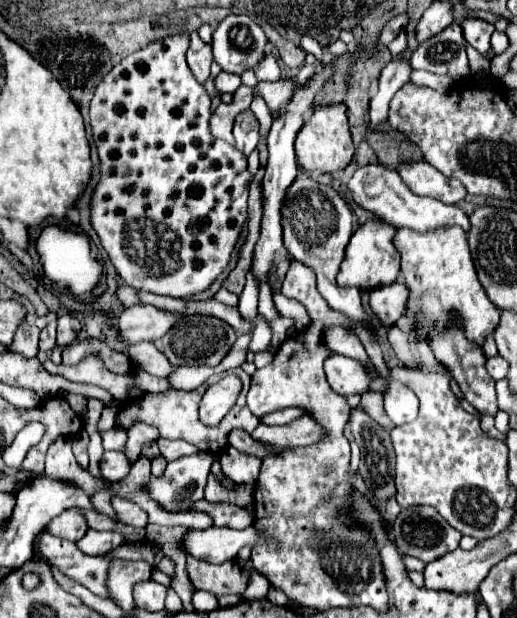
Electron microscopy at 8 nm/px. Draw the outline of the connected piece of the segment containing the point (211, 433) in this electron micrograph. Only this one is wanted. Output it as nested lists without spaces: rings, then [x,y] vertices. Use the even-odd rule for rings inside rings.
[[[234,368],[232,374],[236,374],[240,380],[242,380],[242,392],[238,396],[238,402],[232,406],[232,410],[224,416],[224,420],[216,426],[216,428],[208,428],[204,426],[199,419],[198,409],[200,406],[200,400],[208,388],[208,384],[202,384],[200,388],[192,390],[192,392],[184,392],[184,390],[172,390],[172,392],[166,392],[166,394],[144,394],[140,398],[134,398],[134,400],[128,400],[126,406],[122,406],[116,414],[116,426],[122,428],[122,430],[130,430],[134,424],[148,424],[148,426],[154,426],[158,428],[158,438],[164,438],[164,440],[184,440],[192,446],[196,446],[198,450],[202,452],[210,452],[210,454],[220,454],[228,448],[228,434],[232,430],[244,430],[251,434],[256,426],[258,426],[258,418],[248,410],[246,406],[246,392],[248,392],[248,386],[250,386],[250,376],[242,370],[242,368]]]

